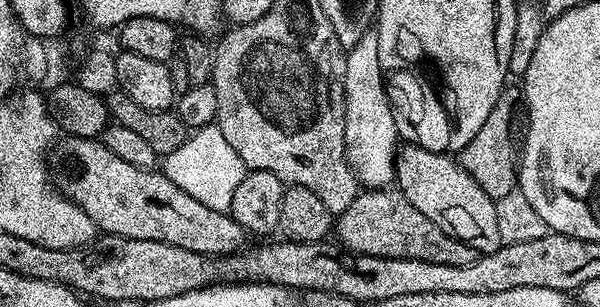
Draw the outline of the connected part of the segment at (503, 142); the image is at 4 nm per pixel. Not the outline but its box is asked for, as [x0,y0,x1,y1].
[458,84,521,200]

